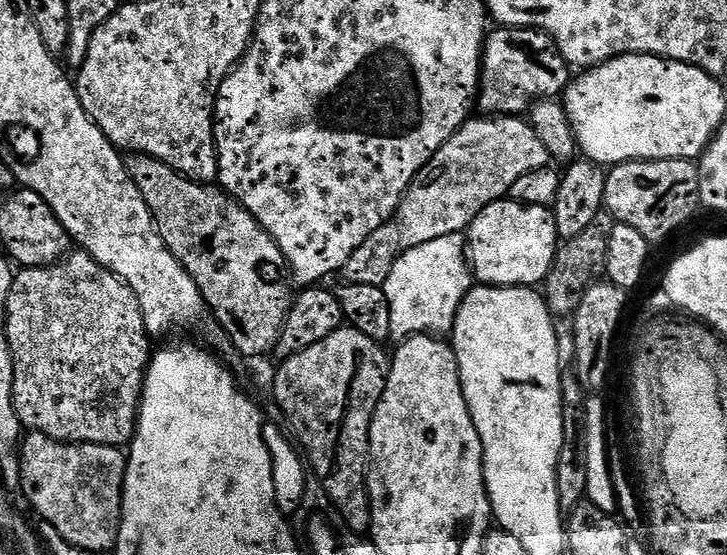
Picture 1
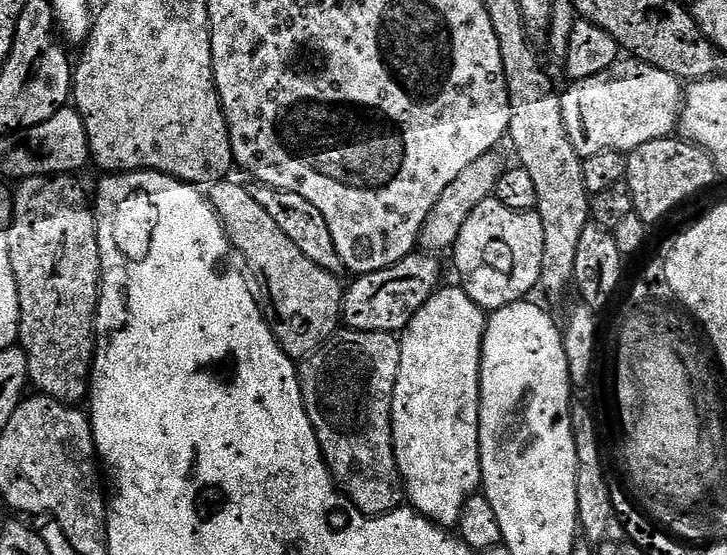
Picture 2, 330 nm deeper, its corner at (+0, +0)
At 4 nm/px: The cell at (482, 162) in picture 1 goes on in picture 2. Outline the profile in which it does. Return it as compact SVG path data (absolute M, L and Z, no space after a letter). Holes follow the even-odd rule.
M621 58L606 70L602 70L602 74L594 74L585 80L577 80L571 87L568 93L560 96L560 109L564 115L566 134L581 158L600 155L603 152L625 154L633 152L646 142L671 137L680 123L681 81L671 76L666 70L658 70L635 58Z

